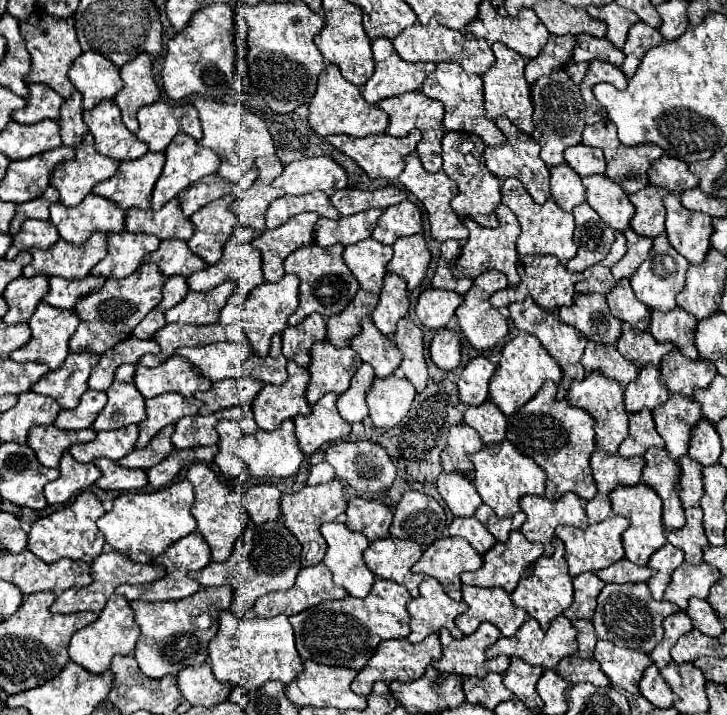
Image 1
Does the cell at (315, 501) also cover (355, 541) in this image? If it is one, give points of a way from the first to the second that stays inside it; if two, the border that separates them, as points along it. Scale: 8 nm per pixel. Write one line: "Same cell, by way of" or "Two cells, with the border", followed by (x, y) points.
Two cells, with the border (323, 561), (323, 558), (326, 554), (327, 543), (325, 542), (323, 535), (321, 534), (320, 527), (326, 521), (336, 521), (339, 519)

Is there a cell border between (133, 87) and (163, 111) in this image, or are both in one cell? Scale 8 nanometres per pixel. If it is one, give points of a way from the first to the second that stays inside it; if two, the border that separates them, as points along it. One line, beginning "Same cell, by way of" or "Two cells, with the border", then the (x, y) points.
Two cells, with the border (135, 134), (139, 130), (137, 120), (139, 108), (152, 104), (161, 98)

